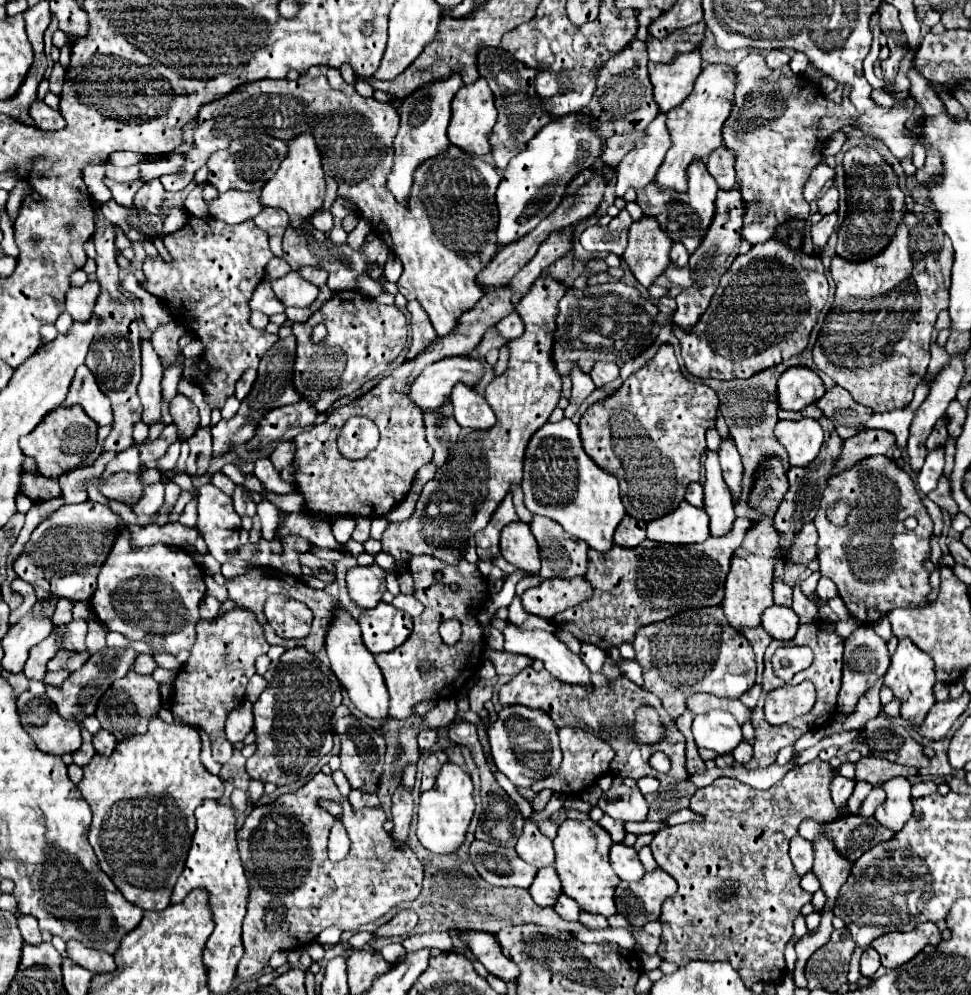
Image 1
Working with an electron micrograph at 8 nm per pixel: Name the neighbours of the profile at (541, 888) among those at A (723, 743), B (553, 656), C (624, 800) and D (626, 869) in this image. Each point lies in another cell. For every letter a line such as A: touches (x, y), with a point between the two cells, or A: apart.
A: apart
B: apart
C: apart
D: apart

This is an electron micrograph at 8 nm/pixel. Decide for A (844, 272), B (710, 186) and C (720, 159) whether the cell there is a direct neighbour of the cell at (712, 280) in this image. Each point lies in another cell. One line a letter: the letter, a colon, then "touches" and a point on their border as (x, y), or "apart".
A: apart
B: touches (710, 225)
C: touches (727, 190)

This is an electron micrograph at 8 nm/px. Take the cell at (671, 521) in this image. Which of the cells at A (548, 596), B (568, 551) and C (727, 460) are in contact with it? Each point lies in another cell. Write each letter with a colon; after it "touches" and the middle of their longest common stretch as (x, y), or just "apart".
A: apart
B: apart
C: apart

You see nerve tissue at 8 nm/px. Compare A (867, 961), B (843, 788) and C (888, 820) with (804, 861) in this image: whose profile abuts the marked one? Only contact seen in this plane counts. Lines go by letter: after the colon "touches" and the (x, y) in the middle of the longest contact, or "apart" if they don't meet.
A: apart
B: apart
C: apart

